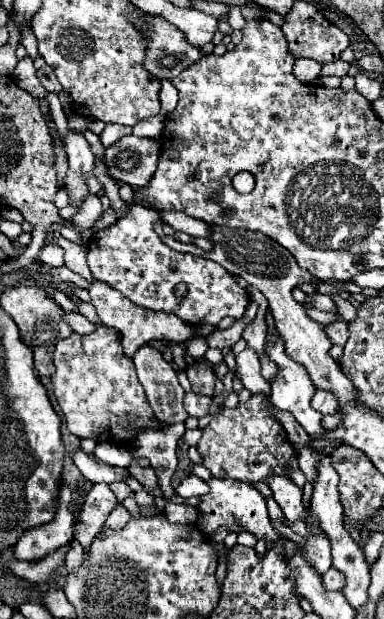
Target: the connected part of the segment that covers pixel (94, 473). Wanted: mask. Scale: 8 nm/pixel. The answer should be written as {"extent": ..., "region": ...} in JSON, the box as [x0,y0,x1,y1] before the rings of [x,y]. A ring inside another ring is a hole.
{"extent":[72,449,128,483],"region":[[[82,449],[72,453],[72,461],[74,465],[80,469],[80,473],[92,481],[92,483],[112,483],[112,481],[124,481],[124,477],[128,477],[128,469],[120,469],[120,467],[112,467],[102,463],[100,459],[96,459],[94,455],[84,453]]]}

